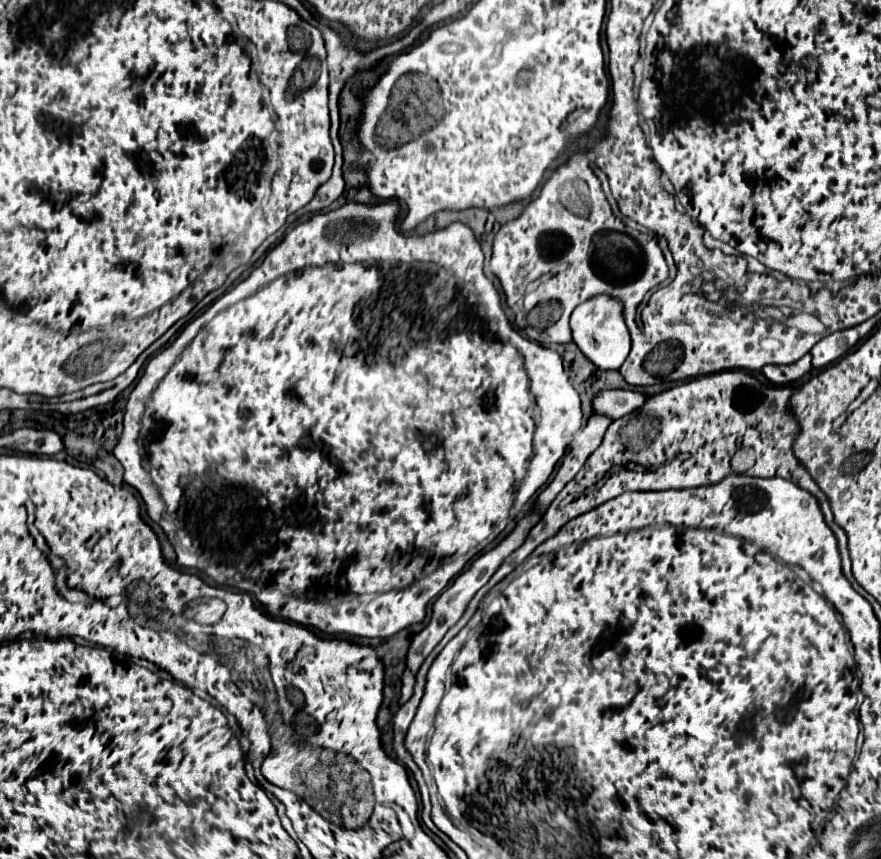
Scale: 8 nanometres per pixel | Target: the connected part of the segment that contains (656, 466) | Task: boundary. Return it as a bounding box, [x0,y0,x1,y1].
[393,370,833,826]

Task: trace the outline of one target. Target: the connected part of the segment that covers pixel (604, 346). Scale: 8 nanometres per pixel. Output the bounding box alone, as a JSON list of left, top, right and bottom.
[571,296,631,370]

